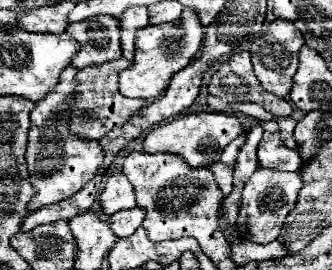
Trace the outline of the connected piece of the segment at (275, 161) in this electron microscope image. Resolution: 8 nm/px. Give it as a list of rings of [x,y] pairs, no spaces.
[[[260,122],[266,132],[258,144],[258,164],[262,168],[276,168],[276,170],[286,170],[286,172],[296,172],[300,170],[302,162],[296,150],[286,148],[280,138],[280,130],[276,122]]]

